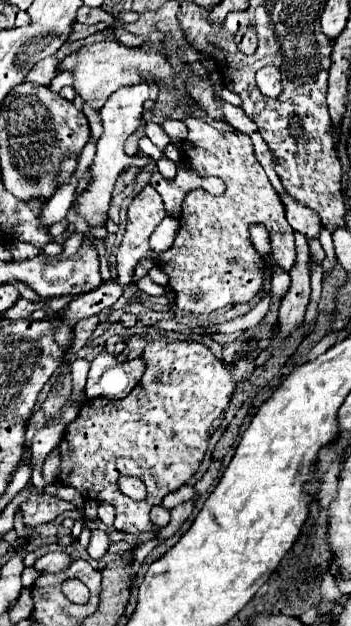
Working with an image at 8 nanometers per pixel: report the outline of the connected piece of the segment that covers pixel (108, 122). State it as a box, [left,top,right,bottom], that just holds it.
[75,84,159,228]

